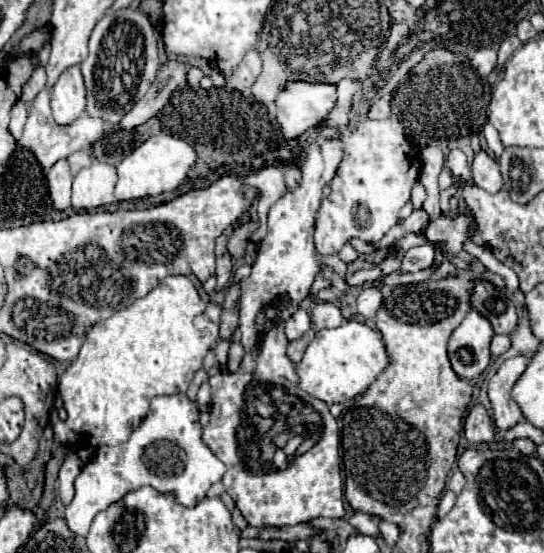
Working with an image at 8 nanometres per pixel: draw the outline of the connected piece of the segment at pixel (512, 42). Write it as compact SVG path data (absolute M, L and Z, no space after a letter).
M516 36L506 38L506 40L500 44L500 50L498 50L498 68L502 68L502 66L506 64L506 60L512 56L512 52L514 52L516 48L520 48L520 46L522 46L522 42L520 42Z

